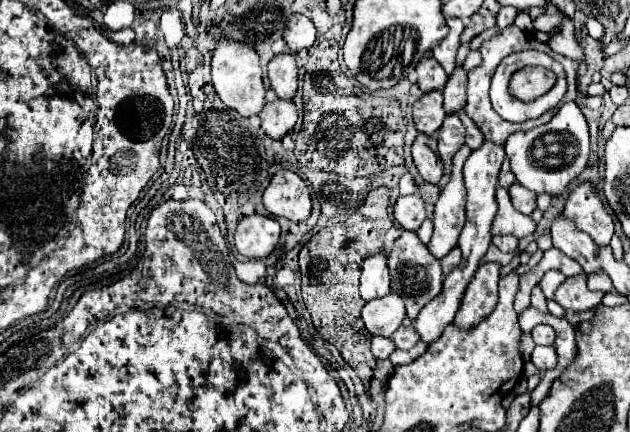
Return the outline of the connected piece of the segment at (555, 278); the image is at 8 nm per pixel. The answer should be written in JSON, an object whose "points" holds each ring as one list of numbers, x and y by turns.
{"points":[[547,271,545,277,541,279,539,287,543,289,543,295,545,295,547,299,553,299,557,287,559,287,563,281,565,281,565,275,563,275,563,273,559,273,559,271]]}

